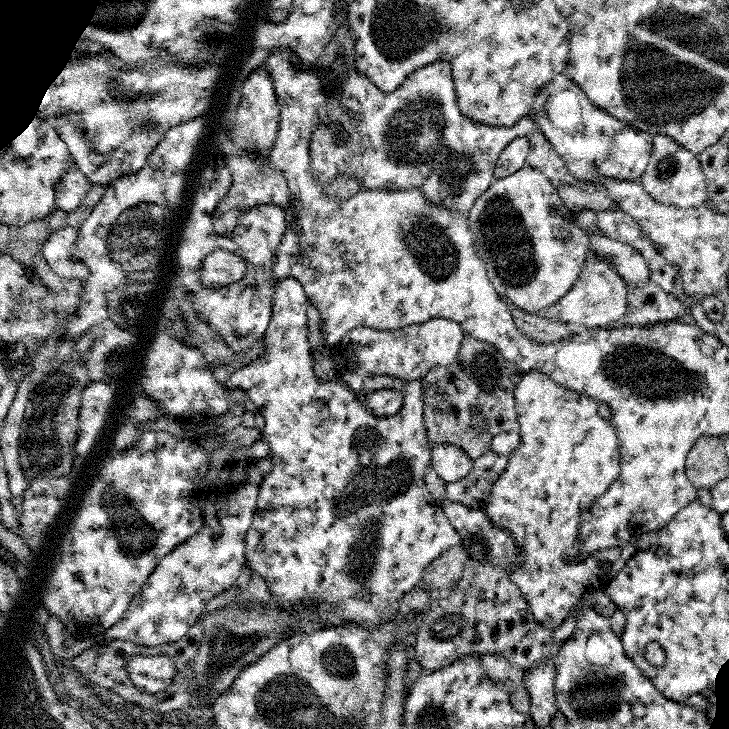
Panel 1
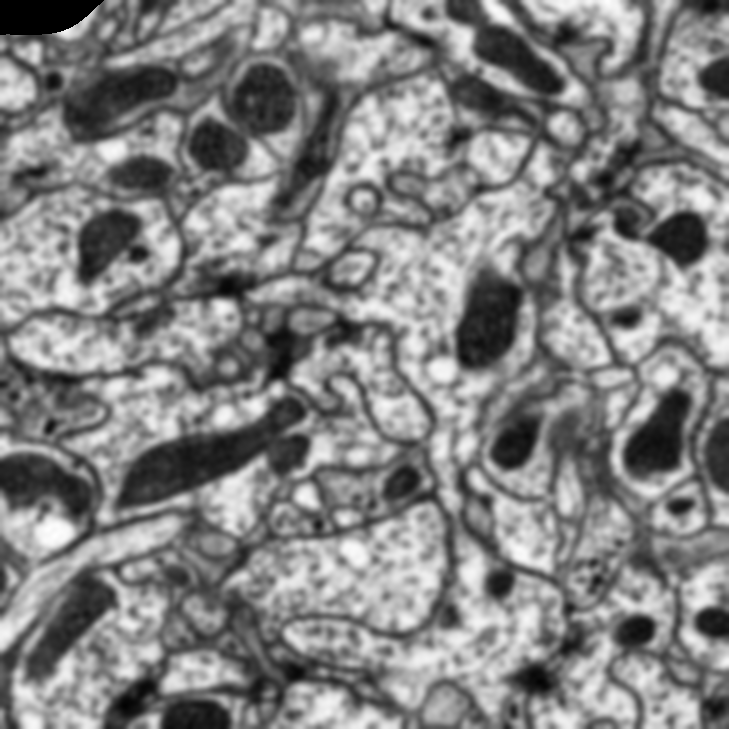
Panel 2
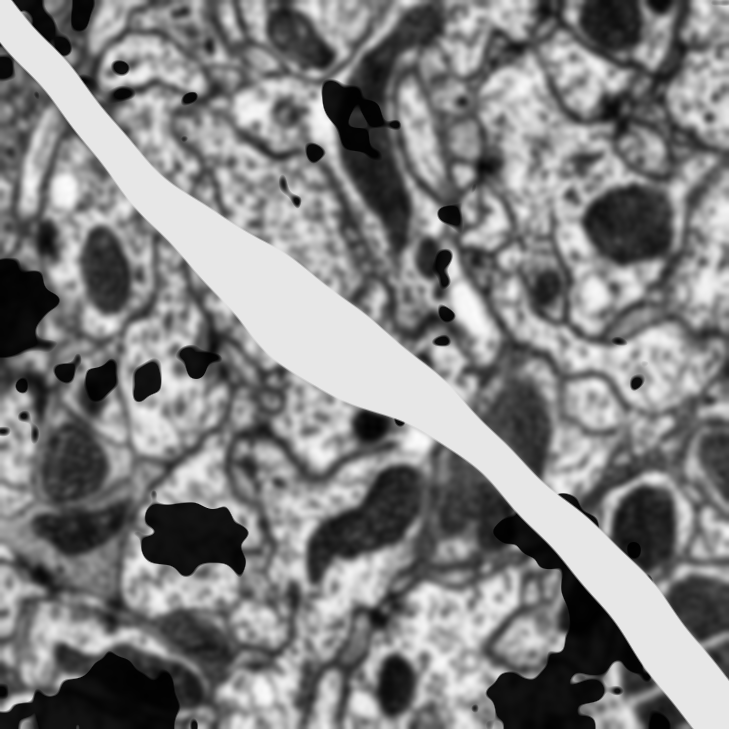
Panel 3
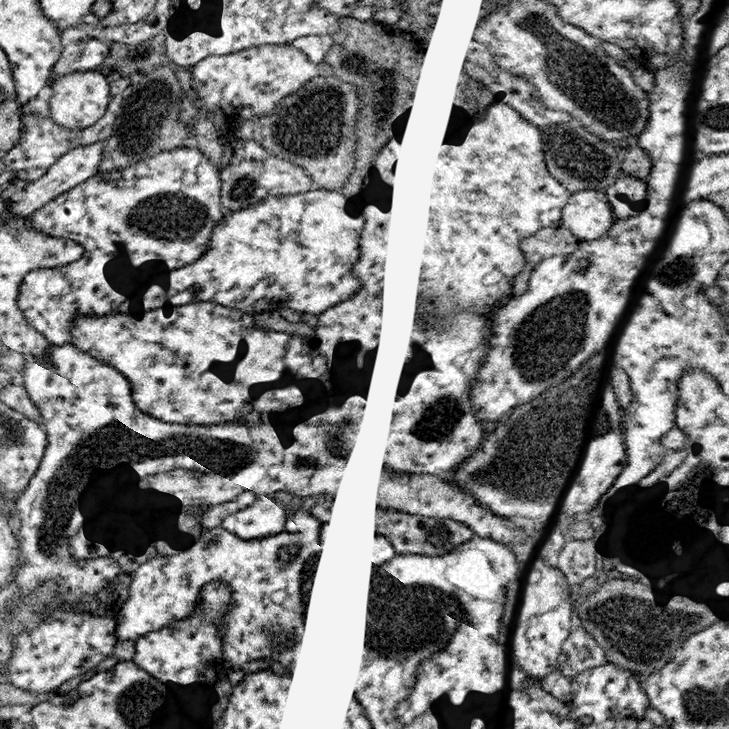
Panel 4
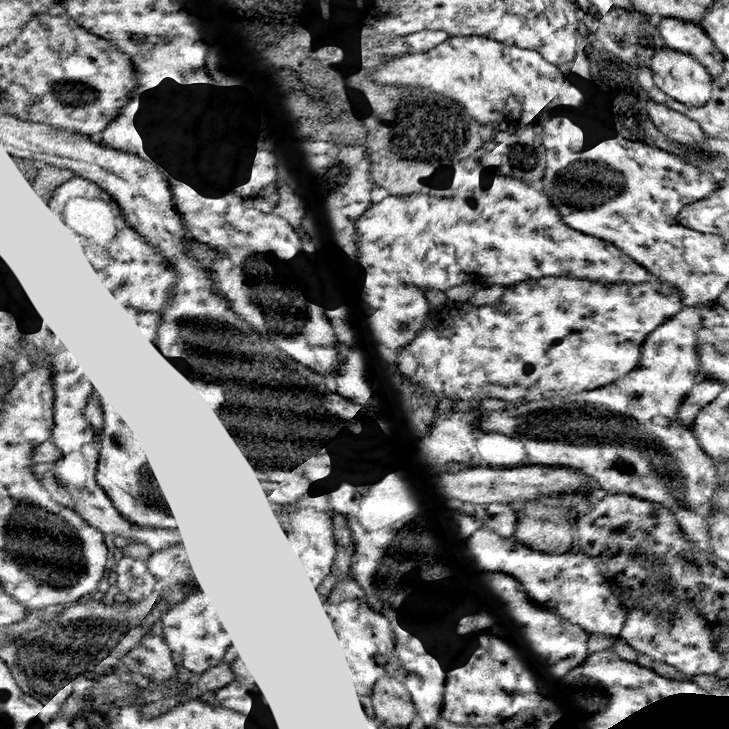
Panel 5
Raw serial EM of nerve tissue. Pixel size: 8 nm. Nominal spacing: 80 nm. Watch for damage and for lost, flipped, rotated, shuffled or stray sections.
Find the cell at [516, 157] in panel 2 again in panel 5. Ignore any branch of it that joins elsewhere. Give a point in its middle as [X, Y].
[259, 170]

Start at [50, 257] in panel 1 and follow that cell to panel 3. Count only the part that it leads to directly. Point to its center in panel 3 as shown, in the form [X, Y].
[12, 499]

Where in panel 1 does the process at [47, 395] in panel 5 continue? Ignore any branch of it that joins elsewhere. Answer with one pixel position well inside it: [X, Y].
[593, 147]

